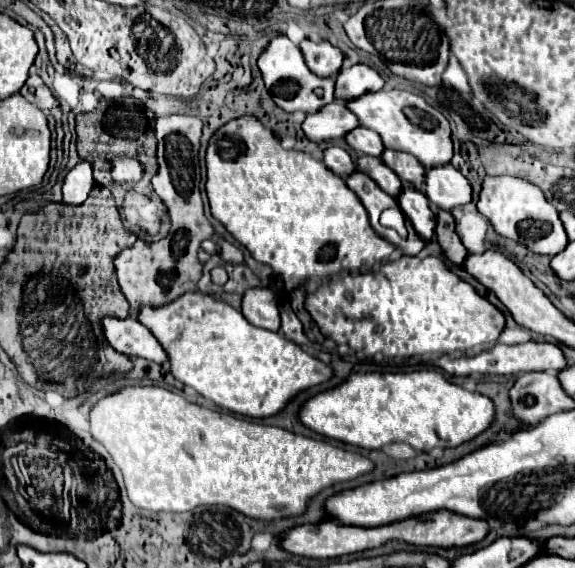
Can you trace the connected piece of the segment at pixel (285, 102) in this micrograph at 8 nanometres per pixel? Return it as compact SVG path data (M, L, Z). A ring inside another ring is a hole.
M279 35L275 37L265 53L259 57L259 69L261 69L261 75L263 75L263 81L265 81L265 87L269 91L269 95L275 99L275 103L293 113L293 111L305 111L305 113L317 113L321 107L325 107L327 103L333 101L333 85L335 81L331 77L327 79L321 79L317 75L313 75L307 65L305 65L305 59L303 59L303 53L297 45L293 45L285 35ZM321 87L325 91L323 99L319 99L313 91Z

